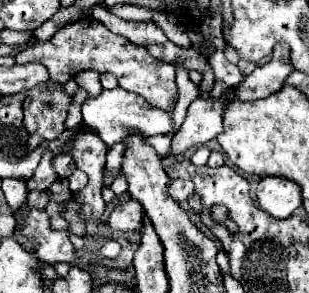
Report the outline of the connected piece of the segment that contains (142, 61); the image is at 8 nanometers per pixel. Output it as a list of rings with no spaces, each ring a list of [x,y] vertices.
[[[94,18],[66,24],[48,42],[38,42],[36,46],[26,48],[18,54],[17,64],[30,64],[30,62],[44,64],[50,72],[50,78],[62,84],[72,80],[82,70],[96,70],[100,74],[110,72],[118,78],[120,88],[144,96],[148,104],[162,110],[176,106],[178,88],[174,84],[174,66],[156,60],[154,56],[144,52],[144,48],[134,46],[128,38],[112,34],[108,28],[104,28],[104,24],[100,24]]]

